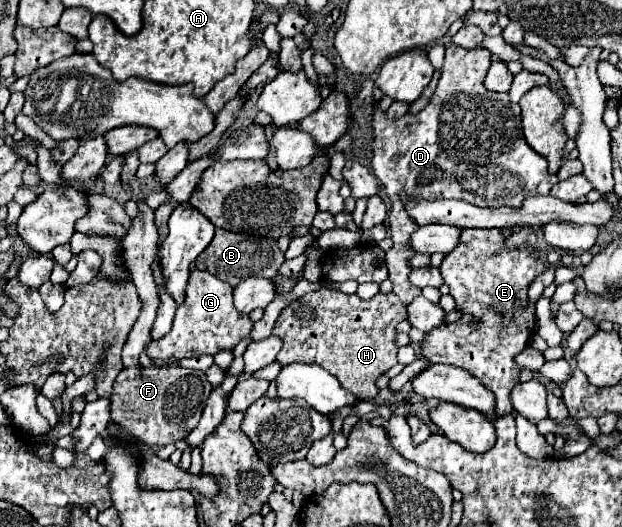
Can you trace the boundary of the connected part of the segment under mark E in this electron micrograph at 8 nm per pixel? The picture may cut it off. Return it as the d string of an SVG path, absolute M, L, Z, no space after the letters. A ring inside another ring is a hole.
M461 230L459 244L453 252L445 254L445 260L441 264L441 276L449 286L449 294L455 298L455 308L461 312L461 318L453 324L445 324L441 328L431 330L425 334L421 342L421 354L429 362L443 362L453 364L459 368L465 368L471 372L479 382L489 388L495 394L495 418L507 416L513 412L509 392L519 382L519 372L515 356L527 348L527 344L533 338L533 332L537 330L537 314L535 314L535 302L529 300L527 290L531 282L543 274L545 264L539 260L537 252L531 248L505 248L505 234L503 230Z

